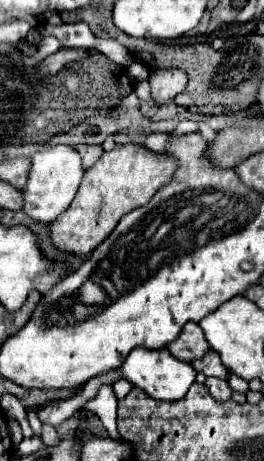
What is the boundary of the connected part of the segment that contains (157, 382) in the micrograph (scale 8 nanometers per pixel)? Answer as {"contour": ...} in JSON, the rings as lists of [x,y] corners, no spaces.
{"contour":[[[134,348],[134,350],[130,352],[130,356],[126,358],[126,362],[122,364],[120,370],[92,378],[92,380],[84,386],[82,394],[84,394],[86,398],[92,398],[102,384],[114,384],[118,378],[124,376],[124,378],[128,378],[136,388],[144,390],[144,392],[146,392],[148,396],[152,396],[154,400],[180,400],[195,382],[196,374],[197,372],[190,363],[181,362],[174,358],[174,356],[168,352],[168,348],[160,348],[160,350]]]}

